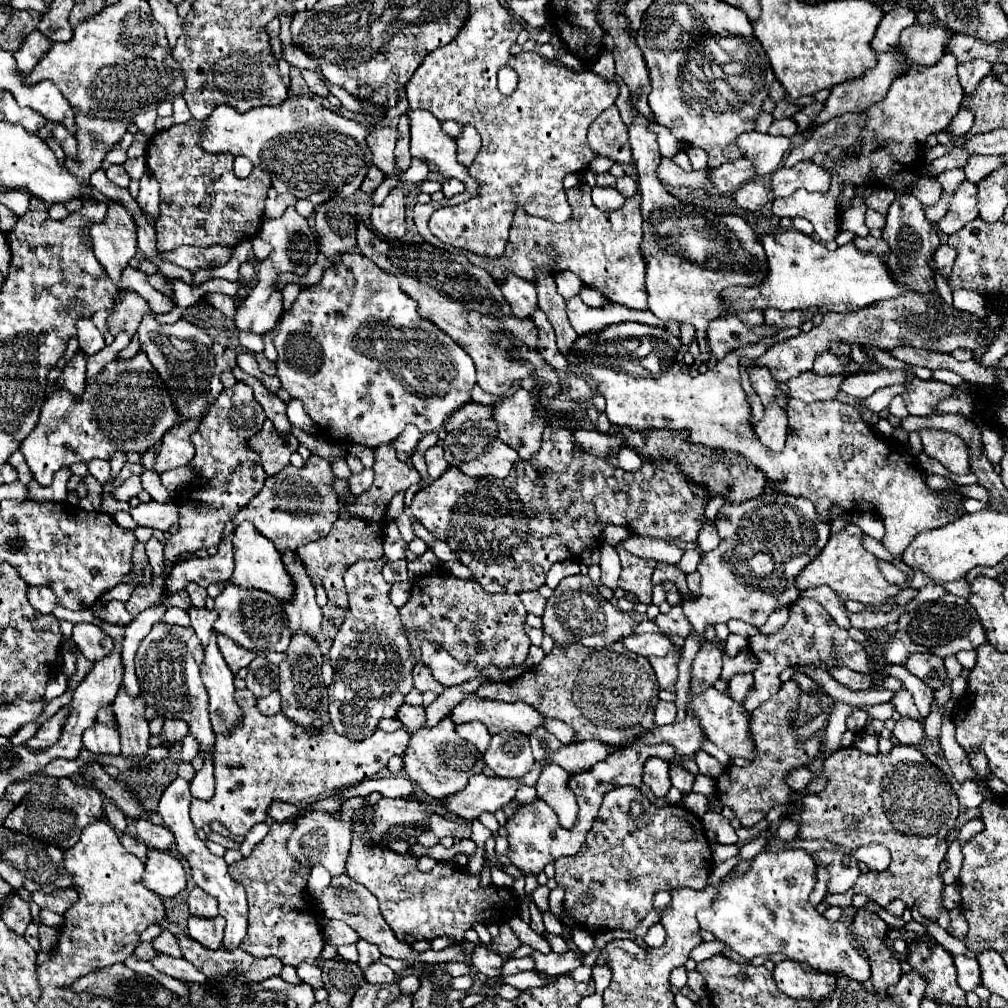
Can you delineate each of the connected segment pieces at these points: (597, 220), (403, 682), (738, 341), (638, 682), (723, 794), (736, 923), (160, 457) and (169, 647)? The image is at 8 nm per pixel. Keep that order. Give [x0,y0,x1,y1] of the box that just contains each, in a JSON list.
[[458,182,646,310],[328,556,416,740],[708,314,778,358],[476,642,660,744],[716,680,820,828],[700,848,870,982],[154,420,200,474],[136,624,214,760]]

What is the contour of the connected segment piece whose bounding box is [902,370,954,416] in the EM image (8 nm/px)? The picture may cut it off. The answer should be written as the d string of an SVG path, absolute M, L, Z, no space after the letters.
M906 370L904 376L908 378L908 382L906 382L906 390L904 390L902 398L904 398L908 412L914 416L934 414L934 406L940 400L952 396L952 392L954 392L954 388L950 384L944 384L938 380L920 380L910 370Z

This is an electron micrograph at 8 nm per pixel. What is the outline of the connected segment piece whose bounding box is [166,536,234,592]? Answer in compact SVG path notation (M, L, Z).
M224 538L218 546L218 554L208 556L204 560L200 558L190 558L178 562L168 580L166 588L170 592L182 590L188 582L196 582L198 586L210 586L212 582L228 582L232 576L232 560L234 560L234 550L232 550L232 538Z

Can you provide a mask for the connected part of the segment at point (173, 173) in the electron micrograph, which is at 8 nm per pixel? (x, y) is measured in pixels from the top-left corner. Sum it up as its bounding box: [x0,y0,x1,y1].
[146,120,270,250]

